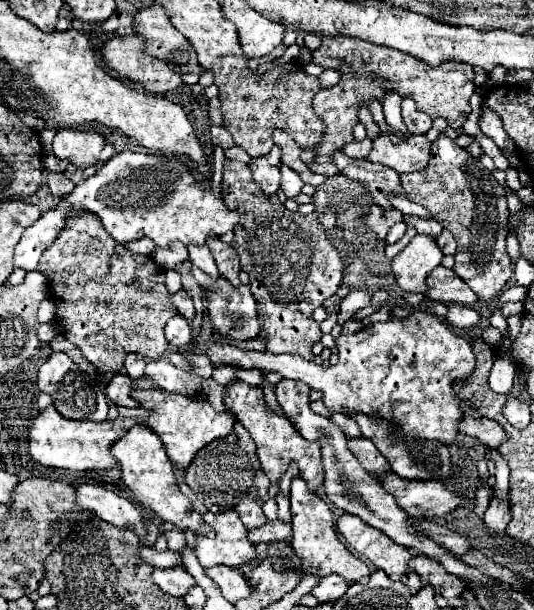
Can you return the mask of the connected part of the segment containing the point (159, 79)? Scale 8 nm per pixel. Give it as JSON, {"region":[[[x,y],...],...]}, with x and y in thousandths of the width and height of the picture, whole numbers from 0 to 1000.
{"region":[[[217,57],[210,61],[206,67],[199,67],[191,77],[187,77],[187,93],[191,93],[191,103],[206,113],[213,113],[225,126],[240,130],[240,133],[251,133],[251,136],[262,136],[270,143],[273,152],[315,152],[330,143],[341,139],[341,123],[337,120],[326,120],[311,103],[281,93],[270,87],[266,80],[266,61],[258,57]]]}

